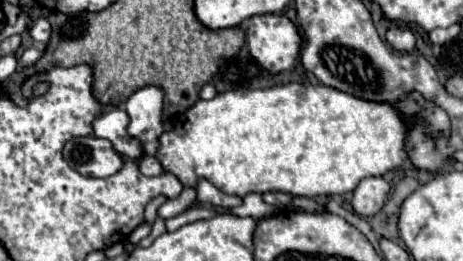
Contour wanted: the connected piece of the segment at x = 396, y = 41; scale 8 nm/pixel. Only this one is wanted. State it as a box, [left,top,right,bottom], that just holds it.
[386,27,416,51]

